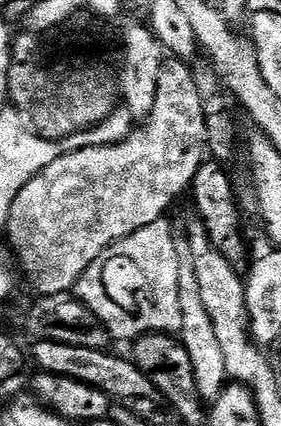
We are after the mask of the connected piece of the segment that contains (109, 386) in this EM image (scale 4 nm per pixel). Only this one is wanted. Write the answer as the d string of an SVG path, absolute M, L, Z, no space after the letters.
M36 340L35 361L38 368L44 373L56 373L62 377L71 377L75 381L80 381L86 385L91 385L94 389L99 389L112 399L120 397L123 403L136 401L138 397L150 397L155 393L155 385L151 378L143 374L135 362L126 356L118 357L112 351L101 349L90 349L89 347L73 347L72 345L62 345L56 341Z

